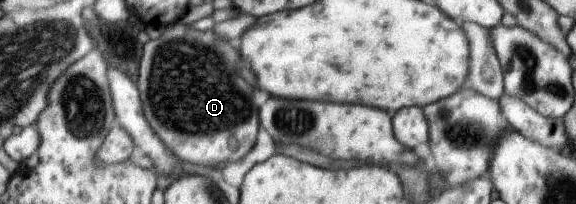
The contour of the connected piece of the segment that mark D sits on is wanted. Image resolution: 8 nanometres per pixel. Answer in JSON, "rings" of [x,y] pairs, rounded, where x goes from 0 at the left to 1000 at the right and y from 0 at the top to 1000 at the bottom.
{"rings":[[[306,108],[292,127],[273,191],[260,191],[252,216],[245,304],[238,417],[257,598],[314,789],[385,828],[398,794],[431,765],[451,701],[451,529],[441,510],[441,431],[413,353],[420,275],[396,191],[384,186],[370,142],[344,152],[330,123]]]}

